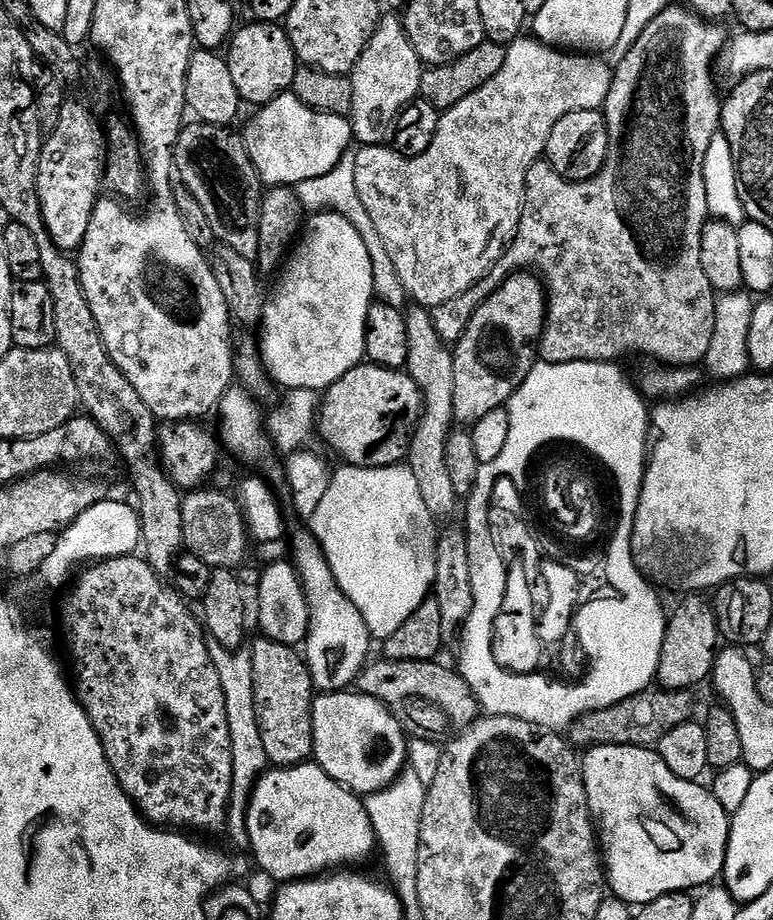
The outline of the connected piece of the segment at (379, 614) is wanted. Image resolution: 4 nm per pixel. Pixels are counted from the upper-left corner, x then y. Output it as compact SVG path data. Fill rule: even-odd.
M403 463L391 464L385 468L365 468L363 466L343 467L344 468L340 469L337 467L335 471L333 471L329 492L315 512L314 522L316 522L317 528L315 531L317 533L324 532L322 544L326 549L327 555L330 557L330 563L335 571L336 577L341 587L356 600L364 616L367 617L373 637L385 638L394 634L408 618L415 614L418 608L422 606L424 600L426 600L433 591L434 585L437 583L436 570L439 567L440 537L442 532L440 528L436 529L437 513L434 511L425 493L425 487L415 467L404 468L408 466L405 466Z

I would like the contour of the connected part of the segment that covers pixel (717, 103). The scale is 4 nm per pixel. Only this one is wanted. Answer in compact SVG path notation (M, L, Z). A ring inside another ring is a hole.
M671 6L665 9L664 12L660 13L659 16L653 20L652 24L649 25L647 31L645 31L642 39L641 52L640 52L640 60L628 60L624 64L624 68L622 71L620 69L615 73L614 79L612 81L612 93L608 95L608 99L606 101L606 119L609 125L616 126L616 123L619 122L620 119L623 118L624 112L623 108L628 108L632 104L632 100L634 100L634 110L636 112L636 116L634 118L634 122L636 127L634 127L629 136L628 141L624 144L624 153L620 156L620 165L617 168L604 169L599 173L599 175L592 177L592 179L587 181L575 181L569 178L565 173L557 170L547 159L541 158L537 160L535 166L530 170L530 174L528 175L528 199L527 203L530 207L527 209L526 215L520 219L520 229L517 232L517 236L512 241L512 247L508 249L507 252L504 253L504 257L500 260L499 264L495 264L492 267L492 271L488 272L487 275L483 277L478 283L476 283L466 294L459 295L458 298L450 299L447 301L443 301L437 308L439 308L436 312L436 324L442 335L445 336L446 339L452 340L451 342L459 341L459 339L464 335L465 330L468 328L469 321L472 320L472 316L480 308L482 302L486 300L490 296L490 294L494 293L511 277L514 273L520 271L527 271L530 269L539 270L543 273L546 286L548 289L548 322L544 329L544 338L540 346L539 355L542 357L543 363L545 364L565 364L566 362L582 362L583 360L598 360L601 362L620 362L623 361L623 356L657 356L660 359L660 362L663 362L668 366L696 366L700 363L707 361L708 351L710 350L710 342L714 342L714 338L716 337L716 306L718 303L718 291L715 286L711 284L711 280L708 277L707 270L704 269L703 262L703 236L704 236L704 228L706 225L706 221L710 216L710 204L707 198L707 184L705 182L705 164L707 158L707 152L710 148L710 144L712 144L712 140L715 136L719 135L721 129L721 114L723 112L723 103L721 96L719 97L716 88L716 82L714 80L715 68L719 59L719 55L724 51L727 47L727 44L730 40L730 34L727 34L725 25L709 22L707 19L701 18L695 11L689 10L683 6ZM596 200L600 200L600 208L596 208Z

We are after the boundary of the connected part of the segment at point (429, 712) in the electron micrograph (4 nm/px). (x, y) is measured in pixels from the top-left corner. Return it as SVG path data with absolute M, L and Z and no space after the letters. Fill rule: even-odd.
M378 658L373 659L360 673L355 687L366 696L375 696L394 706L400 703L404 708L415 706L416 695L428 696L428 704L422 705L420 712L430 723L467 726L477 719L478 696L475 691L472 693L473 685L463 675L461 676L455 676L450 669L443 668L435 659L396 661Z

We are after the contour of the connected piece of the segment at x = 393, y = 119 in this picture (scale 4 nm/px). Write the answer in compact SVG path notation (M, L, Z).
M385 15L380 21L380 29L368 43L368 49L356 63L352 76L356 94L354 129L360 140L384 142L387 136L388 139L395 137L400 115L421 95L426 64L414 40L413 44L407 30L400 25L399 18Z

